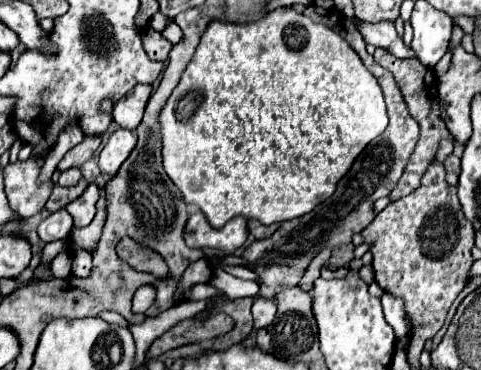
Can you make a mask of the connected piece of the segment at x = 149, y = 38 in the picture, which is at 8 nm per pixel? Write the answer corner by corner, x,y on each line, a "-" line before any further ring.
146,28
142,32
142,40
144,40
144,50
152,60
162,60
162,62
168,60
172,44
160,32
156,32
152,28

